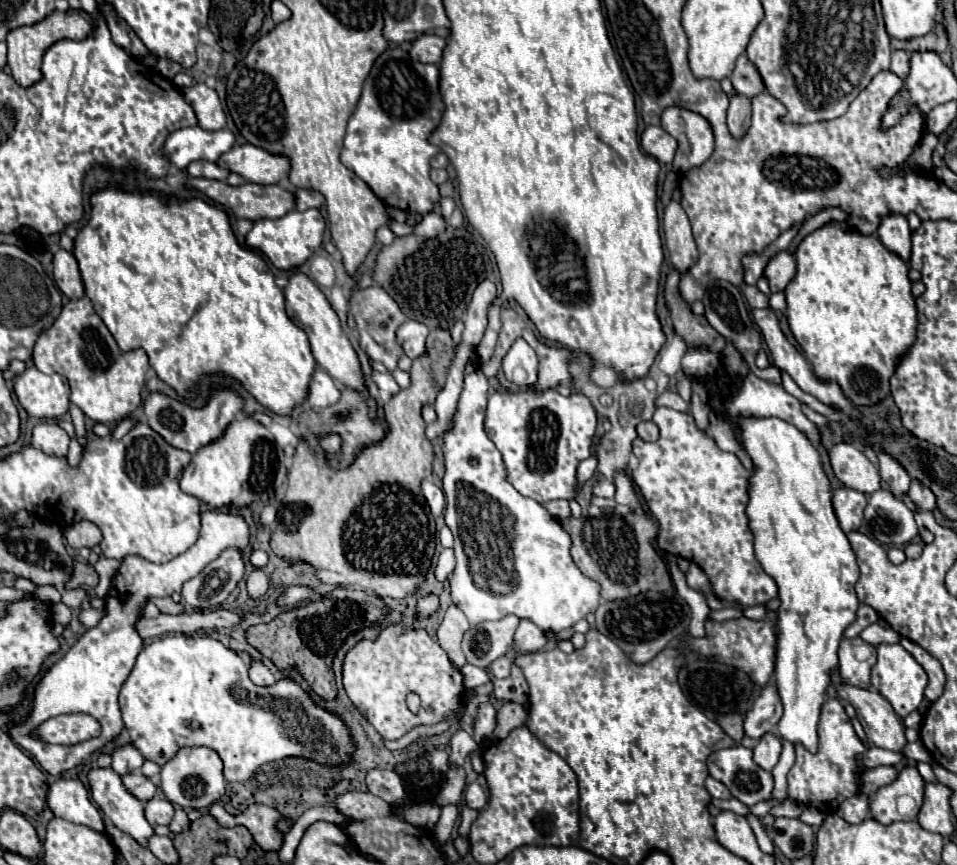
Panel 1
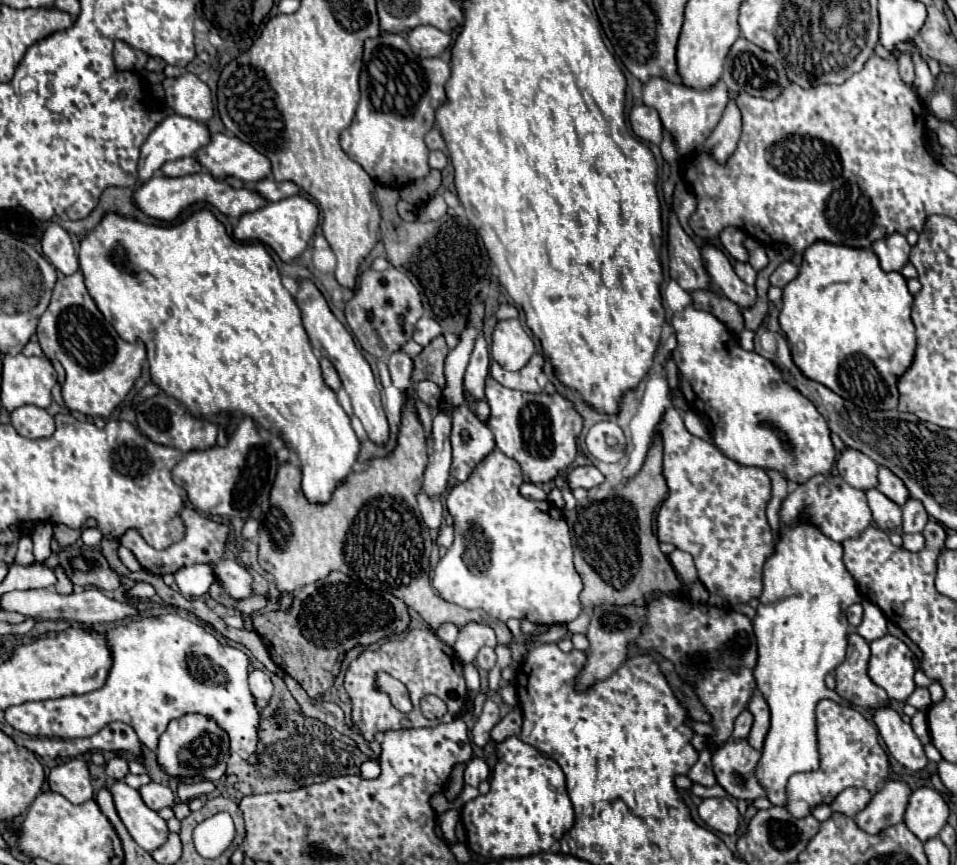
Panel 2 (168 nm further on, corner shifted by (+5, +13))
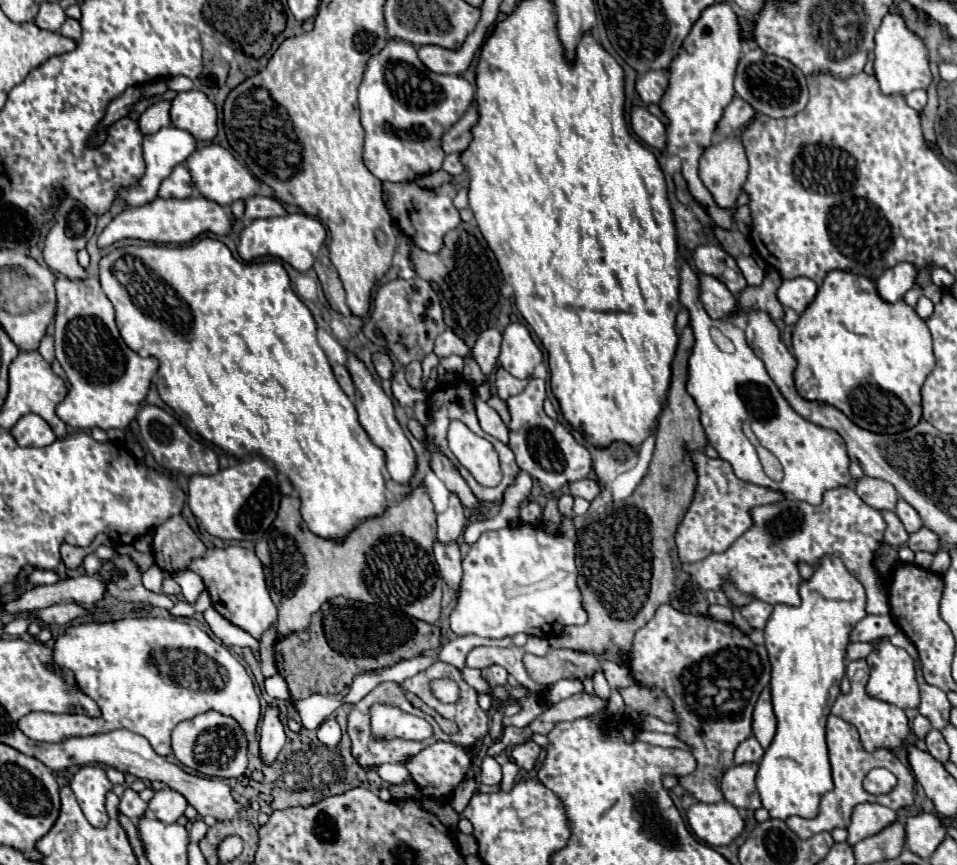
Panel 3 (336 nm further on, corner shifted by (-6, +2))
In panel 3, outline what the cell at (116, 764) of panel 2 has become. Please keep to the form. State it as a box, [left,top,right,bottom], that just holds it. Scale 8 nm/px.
[120,787,146,821]

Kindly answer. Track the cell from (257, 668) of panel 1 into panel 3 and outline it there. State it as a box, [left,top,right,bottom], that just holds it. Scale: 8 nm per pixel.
[260,705,286,763]

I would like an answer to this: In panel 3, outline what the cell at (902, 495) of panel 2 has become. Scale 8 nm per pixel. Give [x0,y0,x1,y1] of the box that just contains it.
[896,501,922,533]

